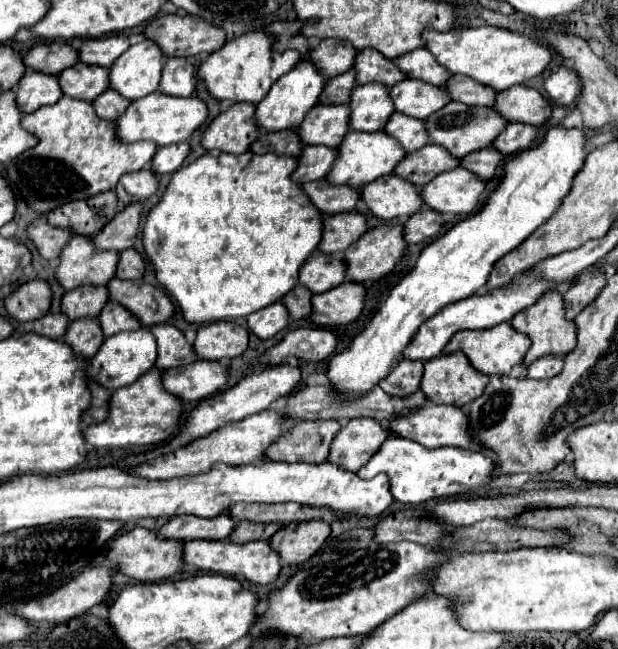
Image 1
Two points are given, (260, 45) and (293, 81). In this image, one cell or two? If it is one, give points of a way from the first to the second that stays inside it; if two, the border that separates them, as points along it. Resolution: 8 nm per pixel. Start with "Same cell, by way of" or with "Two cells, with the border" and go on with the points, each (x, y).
Two cells, with the border (267, 94), (268, 90), (276, 83), (276, 80), (280, 79), (280, 76), (291, 72), (292, 68), (299, 65), (299, 61), (302, 60)

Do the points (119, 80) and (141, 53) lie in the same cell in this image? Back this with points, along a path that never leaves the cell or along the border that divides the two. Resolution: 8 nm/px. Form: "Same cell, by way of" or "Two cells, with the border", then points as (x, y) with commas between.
Same cell, by way of (132, 66)

